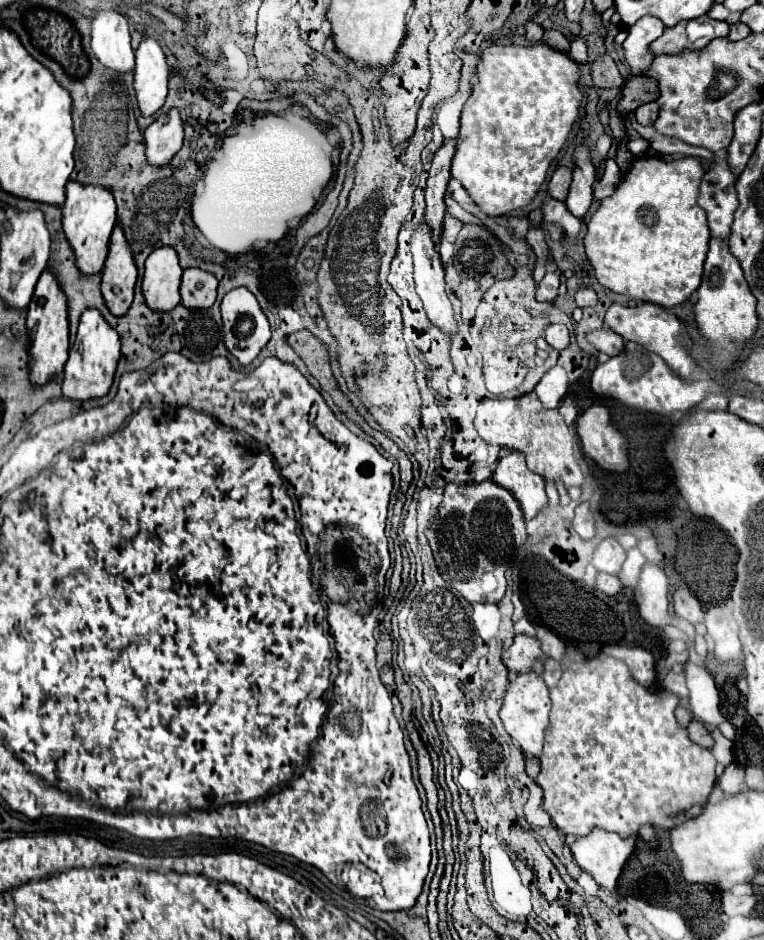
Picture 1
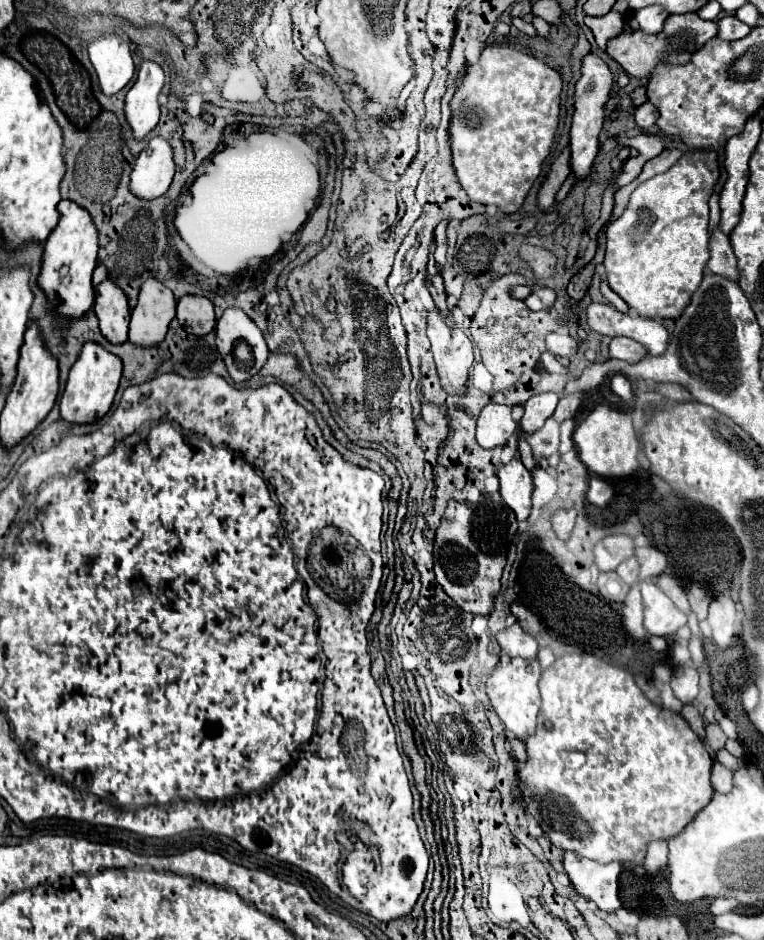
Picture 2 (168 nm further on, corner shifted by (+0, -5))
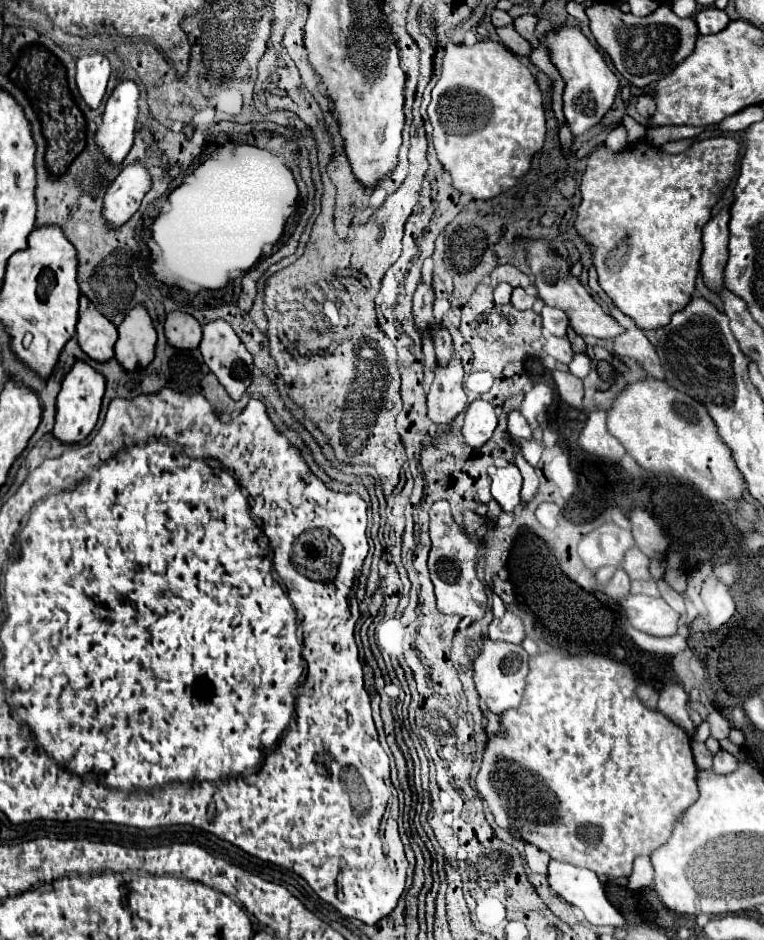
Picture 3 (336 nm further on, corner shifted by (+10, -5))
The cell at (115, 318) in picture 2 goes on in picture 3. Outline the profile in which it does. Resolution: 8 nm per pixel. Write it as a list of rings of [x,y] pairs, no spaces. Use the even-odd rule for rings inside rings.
[[[87,296],[79,300],[79,322],[77,322],[77,336],[83,352],[87,352],[93,360],[105,362],[113,358],[113,346],[117,342],[117,328],[115,324],[105,318]]]

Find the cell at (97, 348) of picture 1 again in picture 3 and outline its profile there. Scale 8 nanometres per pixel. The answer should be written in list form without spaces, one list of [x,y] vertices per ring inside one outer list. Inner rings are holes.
[[[77,360],[73,368],[67,372],[67,376],[63,378],[61,390],[57,396],[57,416],[55,416],[55,428],[53,428],[55,438],[59,438],[61,442],[79,442],[87,438],[97,424],[103,394],[105,394],[105,376],[95,368],[91,368],[87,362]]]

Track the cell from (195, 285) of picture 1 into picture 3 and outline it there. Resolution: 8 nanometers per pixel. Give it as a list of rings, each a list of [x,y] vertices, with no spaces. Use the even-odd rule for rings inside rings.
[[[169,312],[165,320],[165,336],[175,348],[197,348],[201,342],[201,324],[187,312]]]

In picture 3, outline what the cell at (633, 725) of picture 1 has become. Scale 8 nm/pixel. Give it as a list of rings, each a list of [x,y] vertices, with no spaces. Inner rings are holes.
[[[552,648],[552,651],[547,654],[537,654],[535,660],[529,664],[529,678],[527,678],[527,690],[523,702],[519,704],[519,708],[501,714],[501,730],[497,736],[489,738],[481,762],[481,772],[477,774],[477,788],[483,800],[489,804],[495,822],[501,828],[519,832],[525,842],[535,844],[539,850],[547,852],[555,860],[595,870],[595,874],[599,876],[629,876],[633,870],[635,856],[651,854],[655,848],[665,844],[667,838],[671,838],[673,834],[673,826],[677,818],[699,798],[697,764],[693,760],[689,734],[683,728],[679,728],[675,722],[665,718],[665,714],[643,706],[641,693],[646,695],[657,691],[648,682],[638,678],[626,663],[609,655],[593,653],[571,655],[559,648]]]

